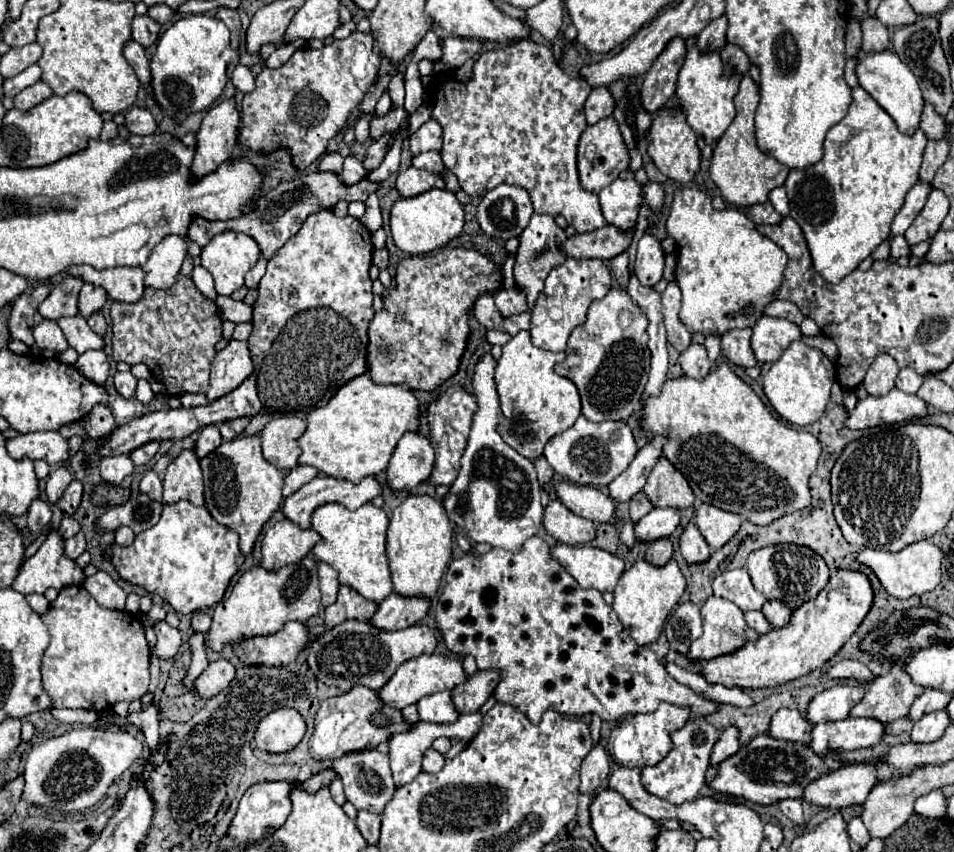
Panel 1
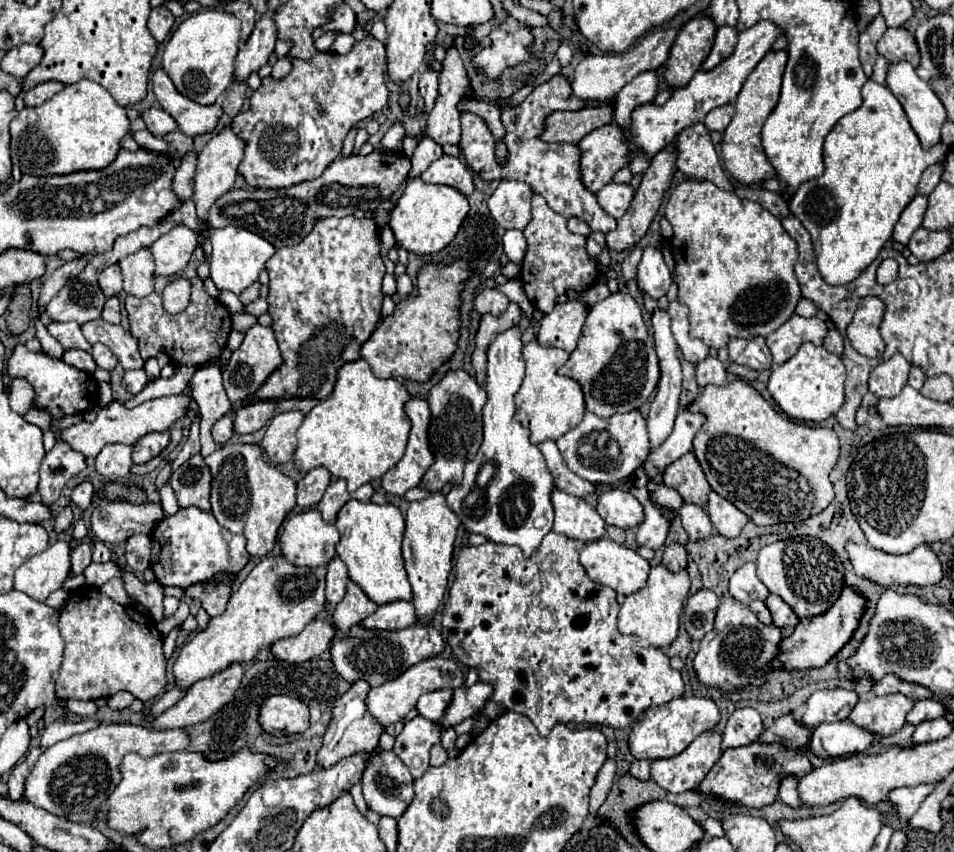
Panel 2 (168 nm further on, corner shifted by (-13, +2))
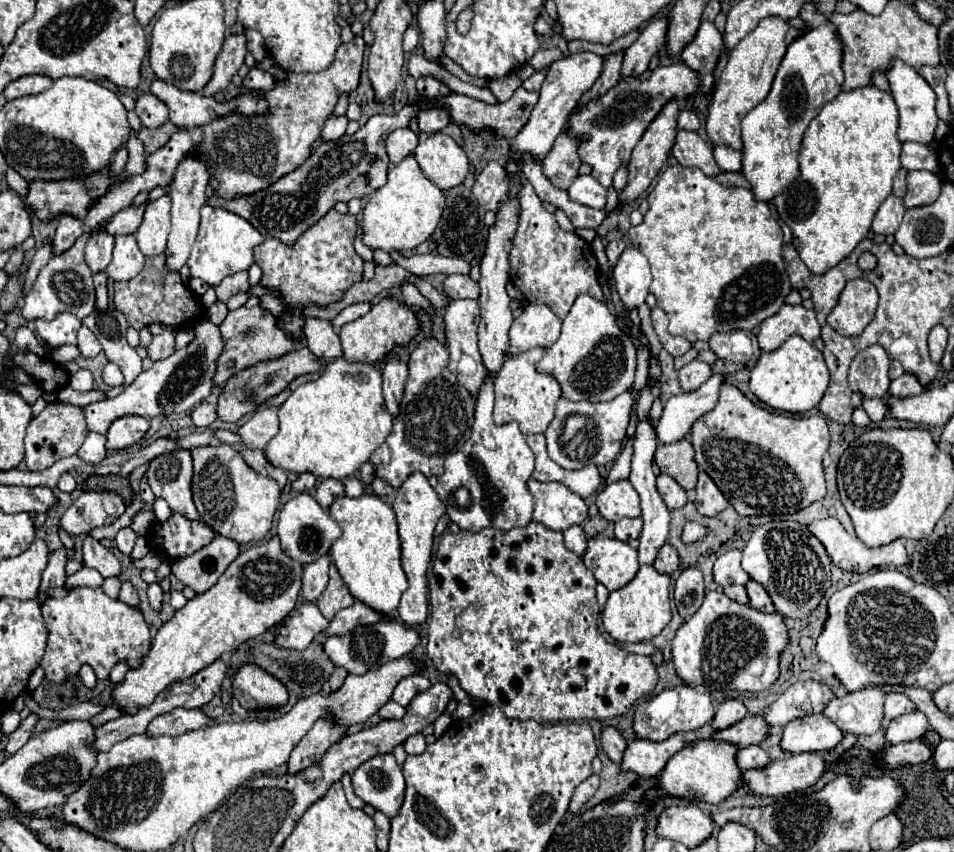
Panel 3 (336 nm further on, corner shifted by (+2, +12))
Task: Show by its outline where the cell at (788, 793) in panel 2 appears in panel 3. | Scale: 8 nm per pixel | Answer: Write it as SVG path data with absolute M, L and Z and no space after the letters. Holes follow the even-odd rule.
M758 745L740 749L738 755L736 755L736 759L738 759L738 765L740 765L742 771L748 771L748 769L764 769L764 767L768 767L772 763L770 755L762 747L758 747Z

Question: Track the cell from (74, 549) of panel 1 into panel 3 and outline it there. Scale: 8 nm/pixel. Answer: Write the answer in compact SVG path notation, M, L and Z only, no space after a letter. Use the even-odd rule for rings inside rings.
M56 549L52 555L50 555L50 561L48 561L48 567L44 569L42 573L42 583L40 583L40 591L38 591L38 601L42 603L46 599L46 589L48 587L64 587L66 583L66 571L64 571L64 565L68 561L68 555L66 555L66 549Z

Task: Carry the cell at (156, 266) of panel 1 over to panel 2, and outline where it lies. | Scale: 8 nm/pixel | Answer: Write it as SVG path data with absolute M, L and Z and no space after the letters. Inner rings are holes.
M185 225L173 227L169 233L161 235L149 249L157 263L157 275L175 275L185 269L191 259L193 249L199 245L197 233Z

